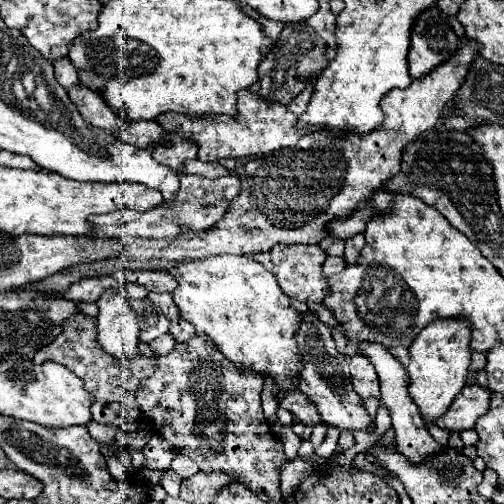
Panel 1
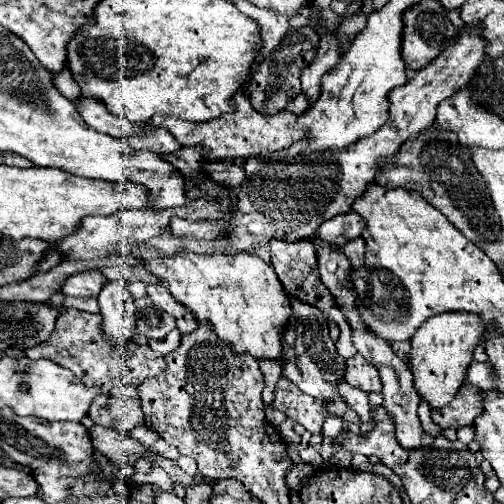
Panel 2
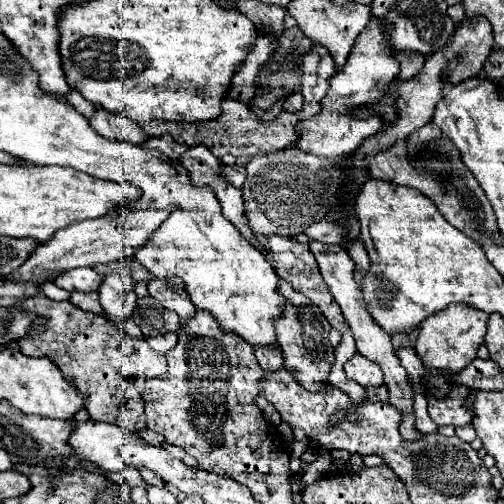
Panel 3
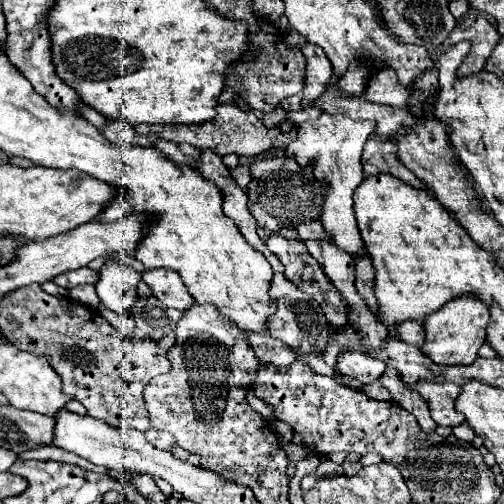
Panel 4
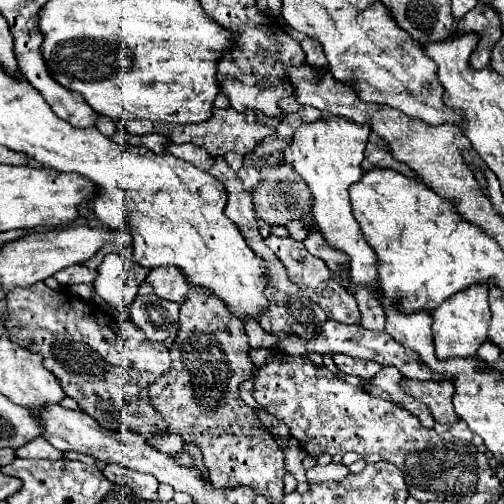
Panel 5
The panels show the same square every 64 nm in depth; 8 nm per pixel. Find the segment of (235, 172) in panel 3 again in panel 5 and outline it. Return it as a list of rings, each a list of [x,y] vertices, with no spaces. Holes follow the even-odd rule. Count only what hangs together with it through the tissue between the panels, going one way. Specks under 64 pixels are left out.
[[[244,166],[244,168],[238,172],[238,178],[244,182],[244,188],[246,188],[246,190],[252,190],[252,188],[260,182],[260,172],[258,172],[254,166]]]

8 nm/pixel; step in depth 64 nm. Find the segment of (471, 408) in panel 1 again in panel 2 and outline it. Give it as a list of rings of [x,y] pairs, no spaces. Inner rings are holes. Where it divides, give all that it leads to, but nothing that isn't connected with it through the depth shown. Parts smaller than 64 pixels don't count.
[[[466,382],[460,386],[458,394],[450,404],[446,404],[444,408],[430,410],[430,414],[440,428],[462,428],[474,422],[474,418],[480,414],[480,408],[482,408],[480,390]]]

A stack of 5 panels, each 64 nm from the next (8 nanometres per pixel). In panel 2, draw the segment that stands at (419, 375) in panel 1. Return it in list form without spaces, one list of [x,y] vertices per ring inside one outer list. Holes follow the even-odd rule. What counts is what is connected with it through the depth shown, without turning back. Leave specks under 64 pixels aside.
[[[444,312],[428,318],[418,332],[412,336],[412,374],[414,386],[422,400],[426,400],[432,408],[446,406],[458,392],[458,388],[466,380],[466,368],[474,360],[474,348],[480,344],[480,336],[484,334],[484,324],[480,324],[480,316],[474,312]]]

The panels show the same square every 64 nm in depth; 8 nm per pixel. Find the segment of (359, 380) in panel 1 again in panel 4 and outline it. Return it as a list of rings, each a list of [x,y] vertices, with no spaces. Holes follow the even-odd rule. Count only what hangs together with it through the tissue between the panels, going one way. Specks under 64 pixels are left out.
[[[340,352],[336,358],[336,366],[342,374],[354,376],[362,384],[372,384],[386,368],[380,360],[374,360],[362,352]]]

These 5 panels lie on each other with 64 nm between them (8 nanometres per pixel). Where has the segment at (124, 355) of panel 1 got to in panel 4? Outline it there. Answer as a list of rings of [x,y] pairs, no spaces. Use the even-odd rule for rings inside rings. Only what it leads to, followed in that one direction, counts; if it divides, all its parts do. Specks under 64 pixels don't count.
[[[108,258],[100,270],[96,282],[96,292],[100,302],[116,312],[130,312],[136,302],[136,288],[142,280],[142,272],[118,264],[114,258]]]

